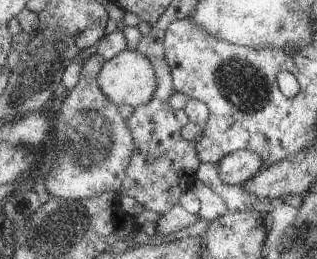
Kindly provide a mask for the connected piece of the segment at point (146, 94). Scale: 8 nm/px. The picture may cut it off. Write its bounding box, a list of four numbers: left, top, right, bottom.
[98,50,158,106]

